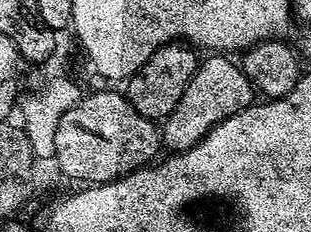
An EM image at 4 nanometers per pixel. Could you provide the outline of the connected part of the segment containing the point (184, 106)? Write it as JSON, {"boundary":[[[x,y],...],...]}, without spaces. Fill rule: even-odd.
{"boundary":[[[211,54],[199,65],[193,74],[185,94],[181,94],[181,102],[168,114],[161,124],[161,144],[168,153],[184,152],[209,134],[213,126],[217,126],[225,118],[245,110],[256,103],[257,89],[250,76],[245,75],[242,67],[235,64],[230,55]],[[168,148],[168,149],[167,149]]]}

